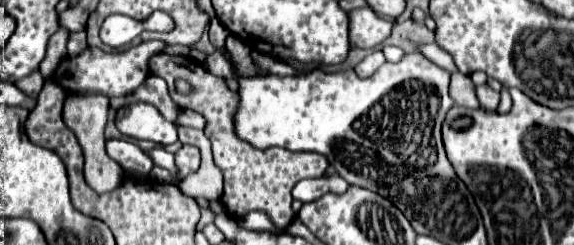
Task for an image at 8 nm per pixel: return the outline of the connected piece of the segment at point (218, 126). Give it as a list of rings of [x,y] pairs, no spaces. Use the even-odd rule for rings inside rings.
[[[160,53],[151,57],[151,73],[159,75],[167,81],[171,99],[181,109],[193,109],[205,117],[205,135],[213,145],[213,157],[217,167],[225,175],[225,193],[221,197],[221,203],[225,205],[225,211],[233,219],[243,219],[251,211],[263,211],[269,215],[271,223],[277,229],[285,229],[293,219],[291,209],[291,189],[297,181],[307,179],[307,165],[303,165],[303,153],[293,153],[281,147],[271,147],[267,151],[259,151],[247,143],[243,143],[239,137],[235,137],[233,129],[233,115],[237,109],[237,93],[229,91],[225,81],[221,77],[211,75],[205,71],[205,67],[189,57],[169,56]],[[185,79],[193,91],[191,93],[177,93],[175,81]],[[275,157],[283,157],[283,161],[299,161],[299,165],[275,165]]]

